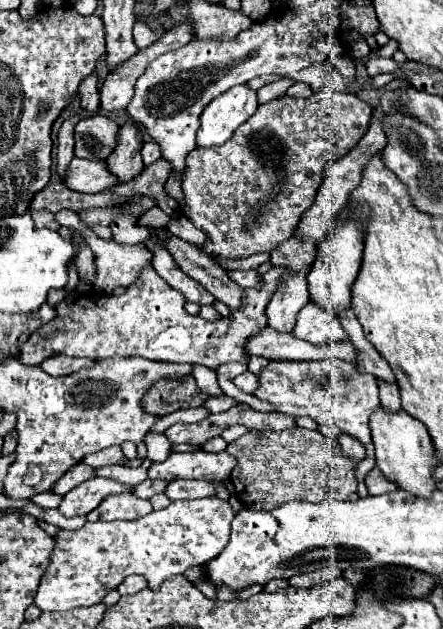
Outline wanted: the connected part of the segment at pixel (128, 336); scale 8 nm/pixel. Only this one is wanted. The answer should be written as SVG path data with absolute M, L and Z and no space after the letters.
M149 264L141 268L137 280L125 290L121 296L79 296L75 300L63 300L55 306L57 316L49 320L45 326L35 330L29 340L25 340L19 346L19 356L17 360L27 364L27 366L37 366L45 358L53 354L65 354L65 356L85 356L91 360L101 360L101 358L113 358L113 356L141 356L147 360L161 360L161 362L189 362L189 364L203 364L207 368L219 368L221 364L227 362L245 362L249 360L249 354L245 352L245 342L259 330L267 326L267 316L265 316L265 306L269 298L273 296L273 290L277 288L277 282L281 276L287 274L287 270L271 268L265 278L265 286L261 290L245 290L245 306L241 310L235 310L231 318L221 318L217 322L207 322L201 316L191 316L185 312L181 306L181 292L173 290Z

